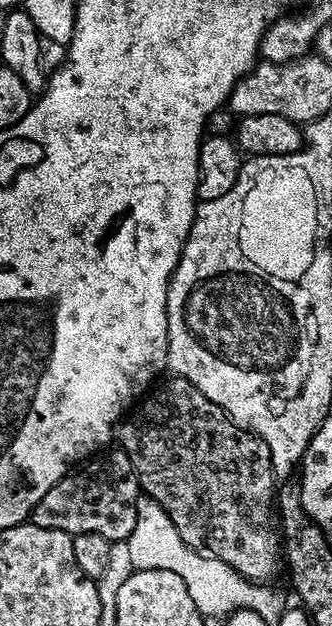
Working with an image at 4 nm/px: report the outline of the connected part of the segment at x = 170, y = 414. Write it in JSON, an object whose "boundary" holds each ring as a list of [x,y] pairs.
{"boundary":[[[170,376],[170,379],[163,386],[157,386],[155,385],[129,411],[128,417],[116,430],[117,441],[122,441],[119,442],[120,449],[128,456],[128,460],[132,460],[132,468],[138,477],[139,491],[145,497],[156,500],[156,504],[160,504],[160,508],[164,508],[164,512],[168,512],[172,524],[176,524],[176,532],[180,532],[180,540],[184,540],[184,544],[188,544],[188,548],[205,552],[209,557],[224,560],[224,564],[228,564],[236,572],[240,572],[240,576],[244,576],[249,582],[257,582],[259,584],[273,583],[275,581],[273,578],[278,574],[278,566],[280,570],[284,562],[279,531],[276,529],[275,523],[274,526],[270,523],[270,514],[272,518],[272,511],[276,506],[276,485],[274,486],[275,455],[268,452],[268,444],[264,444],[264,440],[260,440],[251,431],[245,430],[237,422],[233,422],[230,416],[224,413],[222,407],[214,403],[214,399],[204,396],[204,392],[198,390],[195,383],[184,380],[181,376]]]}

